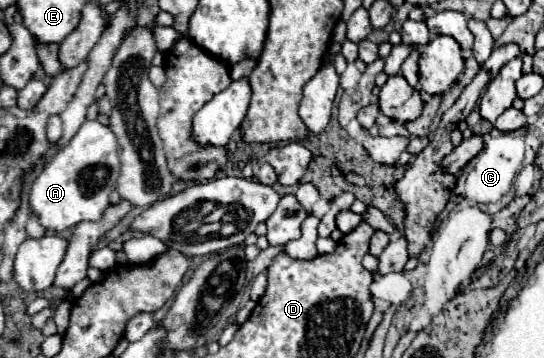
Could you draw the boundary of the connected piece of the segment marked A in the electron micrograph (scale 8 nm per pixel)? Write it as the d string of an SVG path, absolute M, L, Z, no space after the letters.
M86 120L76 136L62 146L42 168L42 172L36 176L36 180L30 186L28 194L28 208L34 216L38 216L40 226L44 226L50 232L64 232L78 222L84 220L100 220L104 210L108 208L108 196L116 188L116 180L120 176L120 160L118 160L118 144L116 136L108 126L102 126L98 120Z

